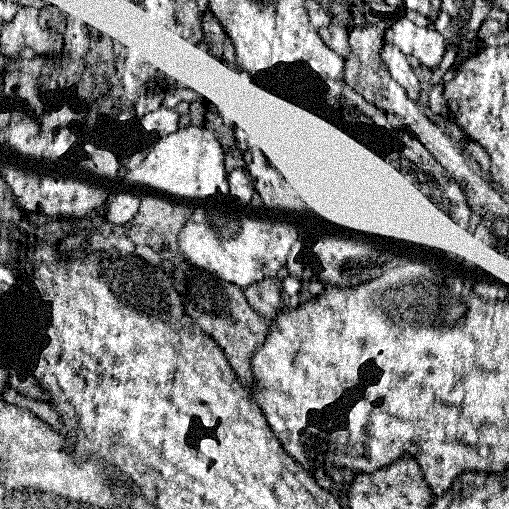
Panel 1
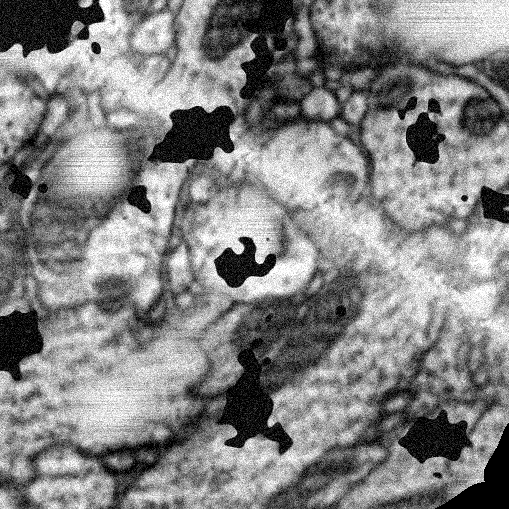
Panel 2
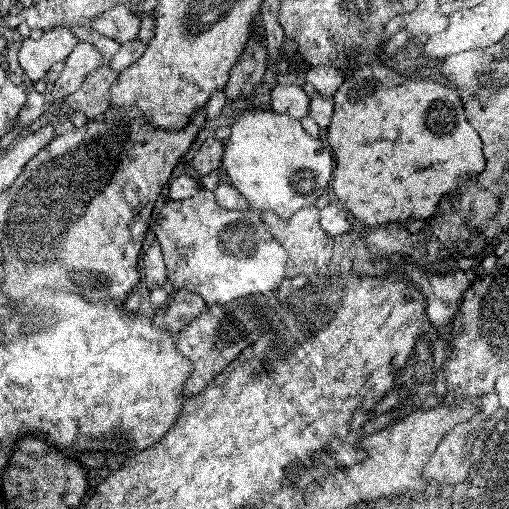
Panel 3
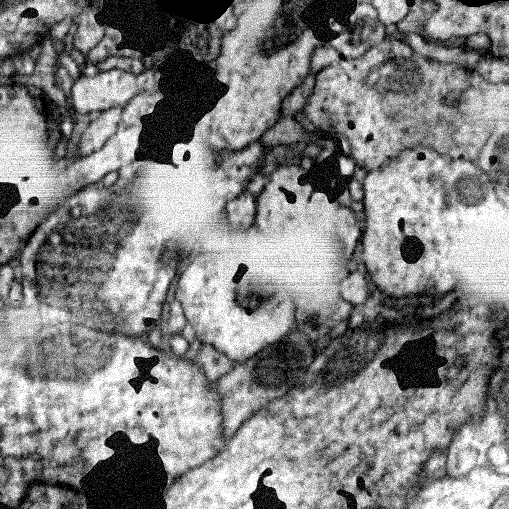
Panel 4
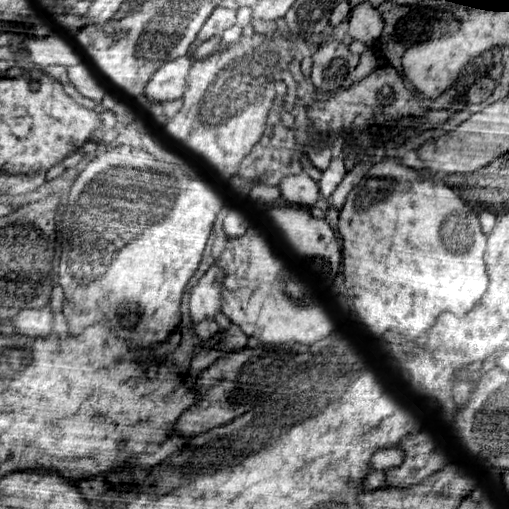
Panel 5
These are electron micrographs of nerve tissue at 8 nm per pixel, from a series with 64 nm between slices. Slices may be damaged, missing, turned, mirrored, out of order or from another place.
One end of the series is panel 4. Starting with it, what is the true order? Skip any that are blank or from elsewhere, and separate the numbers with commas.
4, 1, 3, 2, 5

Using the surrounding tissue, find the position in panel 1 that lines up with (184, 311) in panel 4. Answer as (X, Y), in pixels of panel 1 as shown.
(289, 251)

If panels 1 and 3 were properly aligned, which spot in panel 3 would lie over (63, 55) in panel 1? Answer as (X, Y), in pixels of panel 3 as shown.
(389, 35)

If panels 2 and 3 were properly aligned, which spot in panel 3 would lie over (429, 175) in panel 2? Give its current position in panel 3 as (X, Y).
(395, 175)

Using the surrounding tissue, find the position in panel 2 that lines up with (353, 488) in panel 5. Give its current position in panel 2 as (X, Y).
(360, 434)

